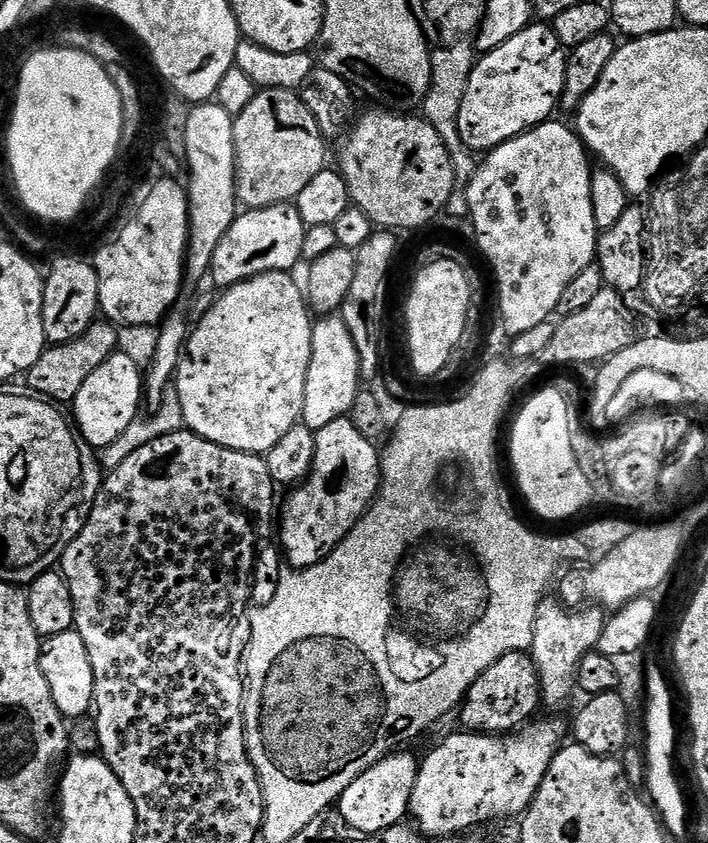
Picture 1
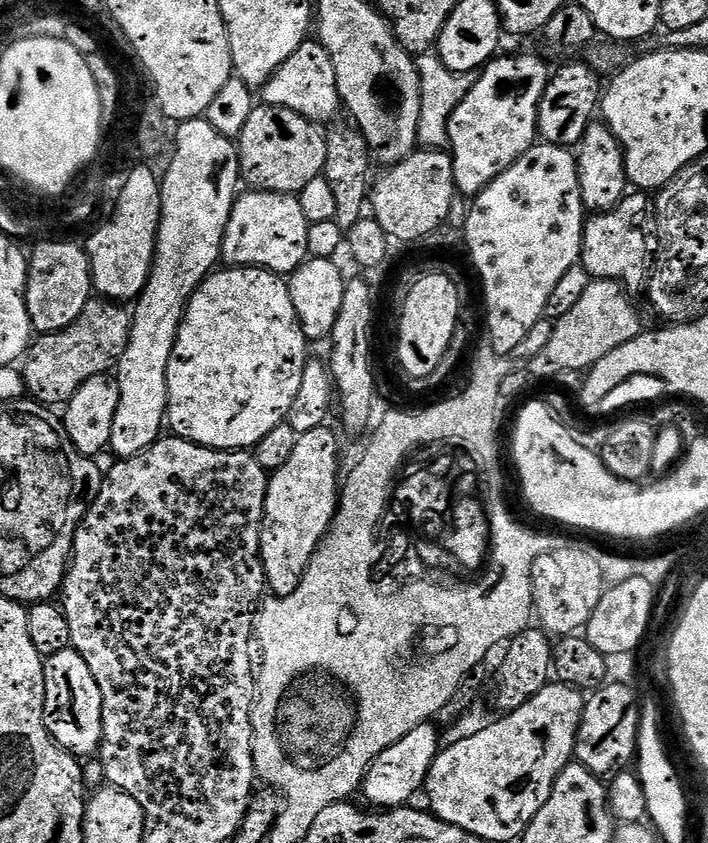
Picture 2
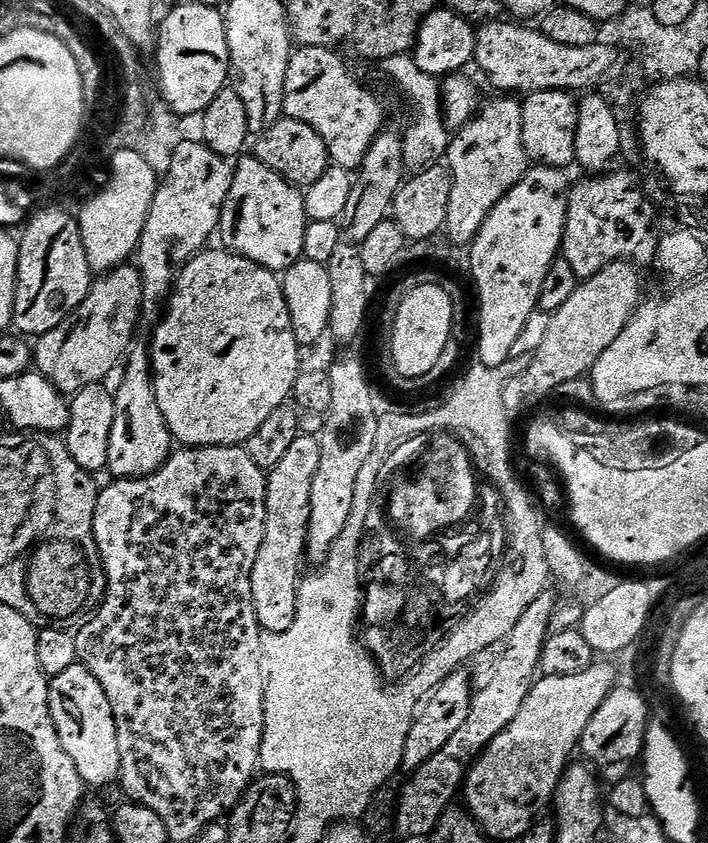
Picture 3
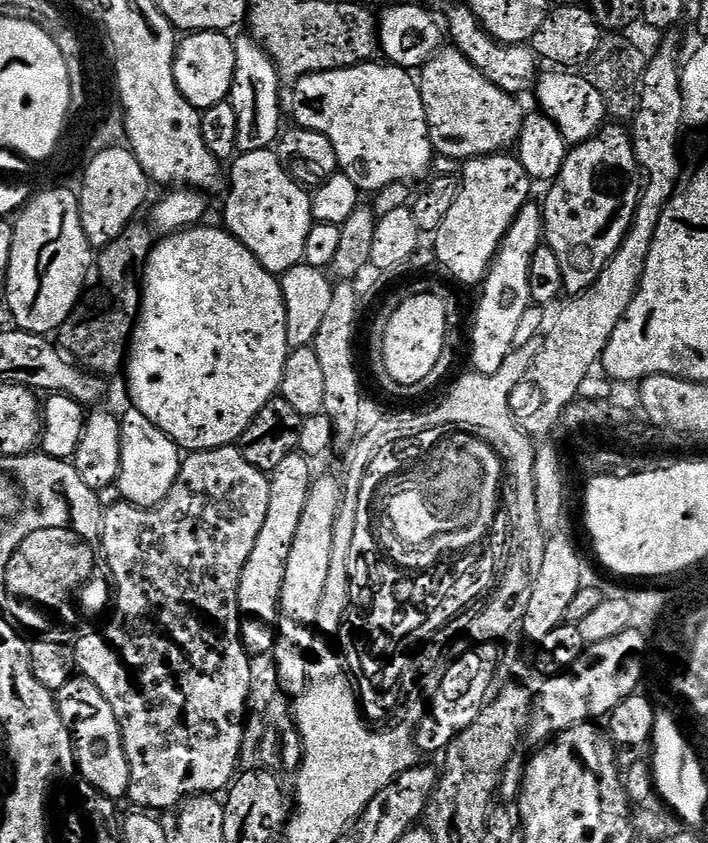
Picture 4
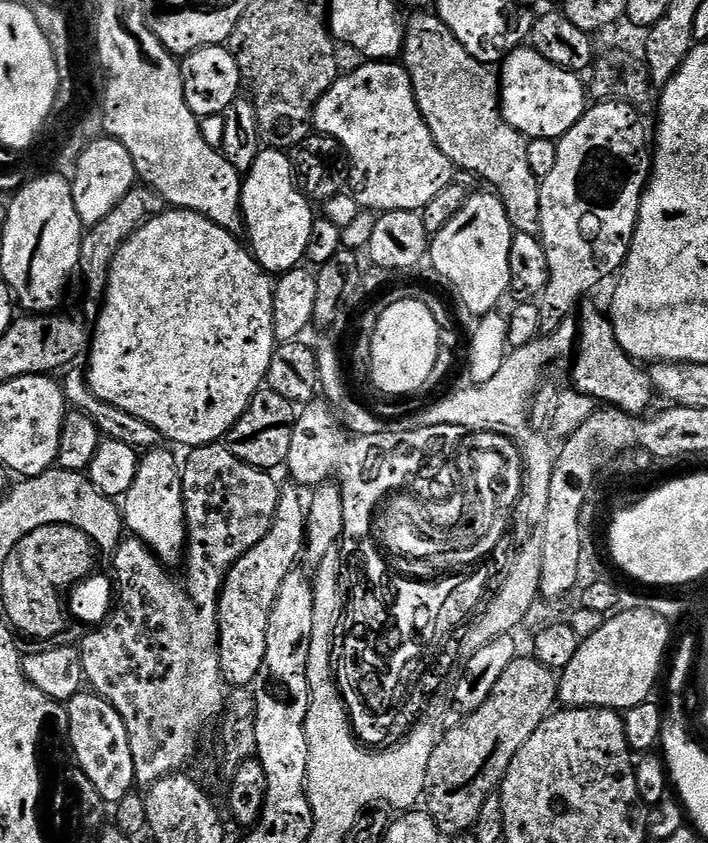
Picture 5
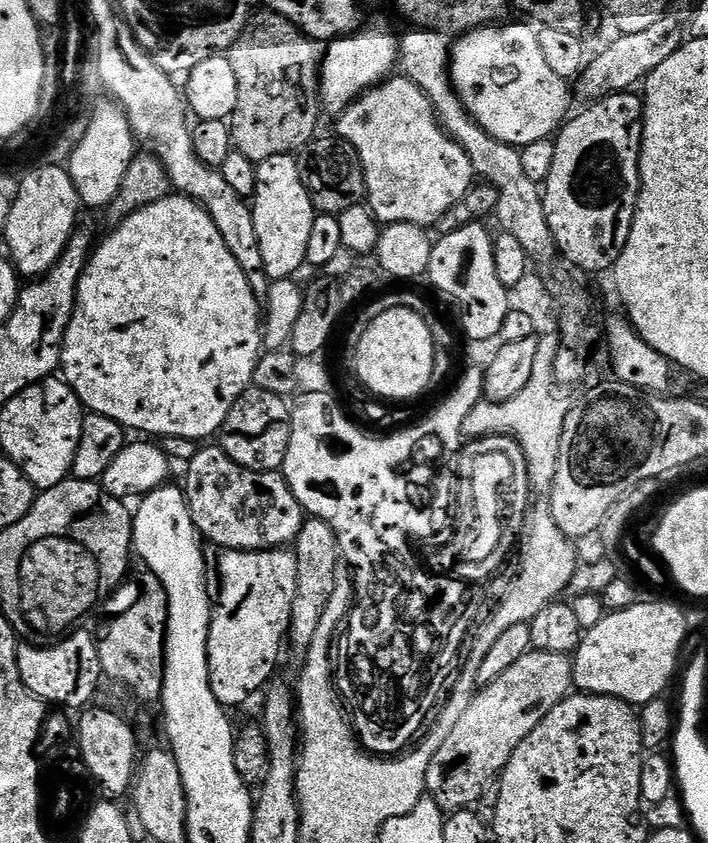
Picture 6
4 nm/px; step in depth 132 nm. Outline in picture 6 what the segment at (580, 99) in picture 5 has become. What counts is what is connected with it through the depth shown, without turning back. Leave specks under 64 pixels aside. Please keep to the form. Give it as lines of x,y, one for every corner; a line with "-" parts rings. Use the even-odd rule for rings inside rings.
508,23
475,28
473,32
466,32
459,37
451,45
451,75
457,95
478,127
498,142
523,150
541,140
549,139
565,123
569,115
569,81
550,70
550,65
546,63
546,54
542,54
540,37
535,27
532,29
528,24

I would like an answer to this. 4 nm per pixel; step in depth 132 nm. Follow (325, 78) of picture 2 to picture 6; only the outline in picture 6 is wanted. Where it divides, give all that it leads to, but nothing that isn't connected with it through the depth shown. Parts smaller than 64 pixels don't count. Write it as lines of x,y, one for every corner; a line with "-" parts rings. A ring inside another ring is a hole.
403,74
393,75
391,78
385,80
383,84
377,84
375,88
368,89
363,96
357,96
343,112
339,113
337,120
340,121
336,124
335,135
339,139
345,140
346,143
352,144
356,153
360,155
360,164
364,167
366,204
372,215
376,217
381,225
416,224
422,229
431,229
431,224
432,227
439,225
440,219
474,186
474,171
470,158
464,149
441,127
441,123
437,119
436,109
433,108
432,101
429,100
427,94

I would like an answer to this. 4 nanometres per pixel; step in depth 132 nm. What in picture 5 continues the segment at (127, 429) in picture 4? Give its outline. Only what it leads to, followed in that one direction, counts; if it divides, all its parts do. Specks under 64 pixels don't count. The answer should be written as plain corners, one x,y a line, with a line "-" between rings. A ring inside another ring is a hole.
161,446
155,450
148,450
141,455
138,474
134,486
122,498
122,515
124,527
135,539
144,543
165,566
171,566
185,559
186,545
188,542
188,524
184,520
184,477
182,464
172,452
167,452
167,447

